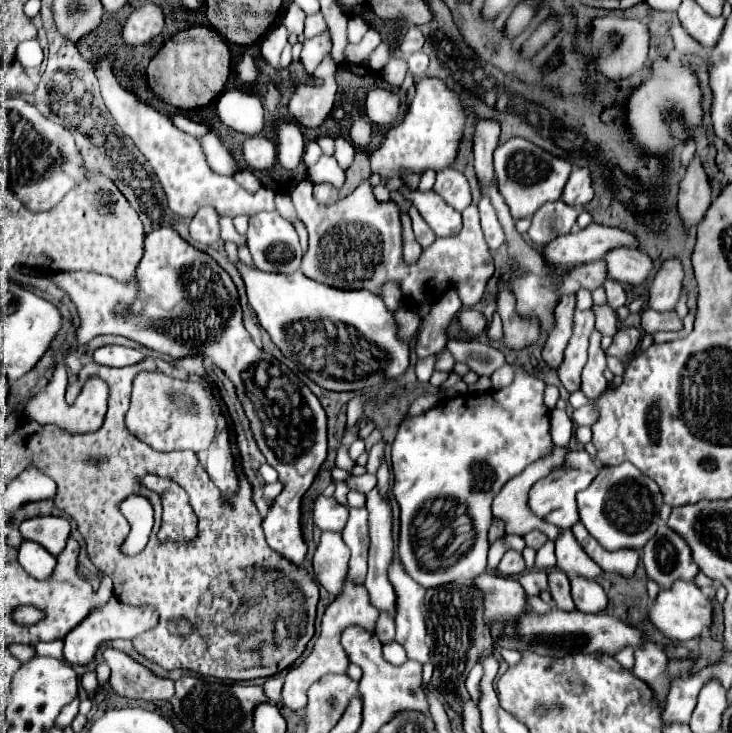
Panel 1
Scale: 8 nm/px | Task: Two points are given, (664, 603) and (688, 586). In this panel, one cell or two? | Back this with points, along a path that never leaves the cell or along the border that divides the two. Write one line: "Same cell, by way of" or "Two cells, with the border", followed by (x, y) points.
Same cell, by way of (676, 599)

